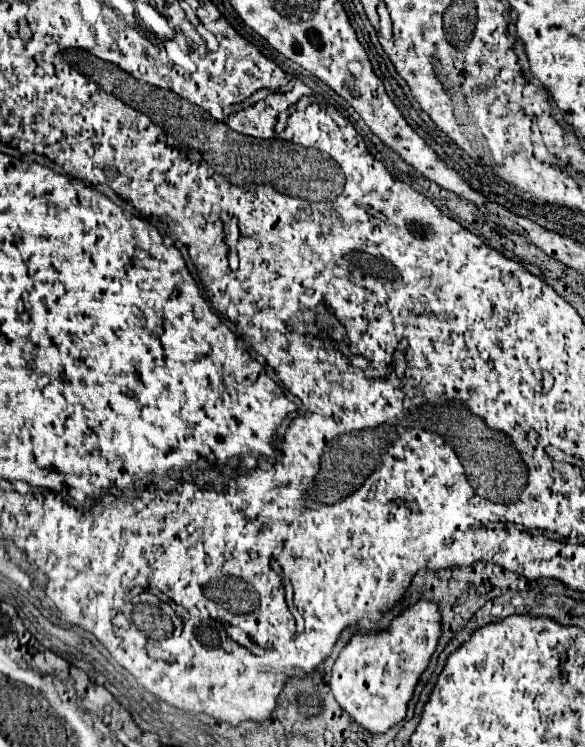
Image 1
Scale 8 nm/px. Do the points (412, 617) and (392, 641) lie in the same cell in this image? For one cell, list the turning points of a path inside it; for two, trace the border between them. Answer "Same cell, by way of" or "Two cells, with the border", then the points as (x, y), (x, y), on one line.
Same cell, by way of (400, 631)

